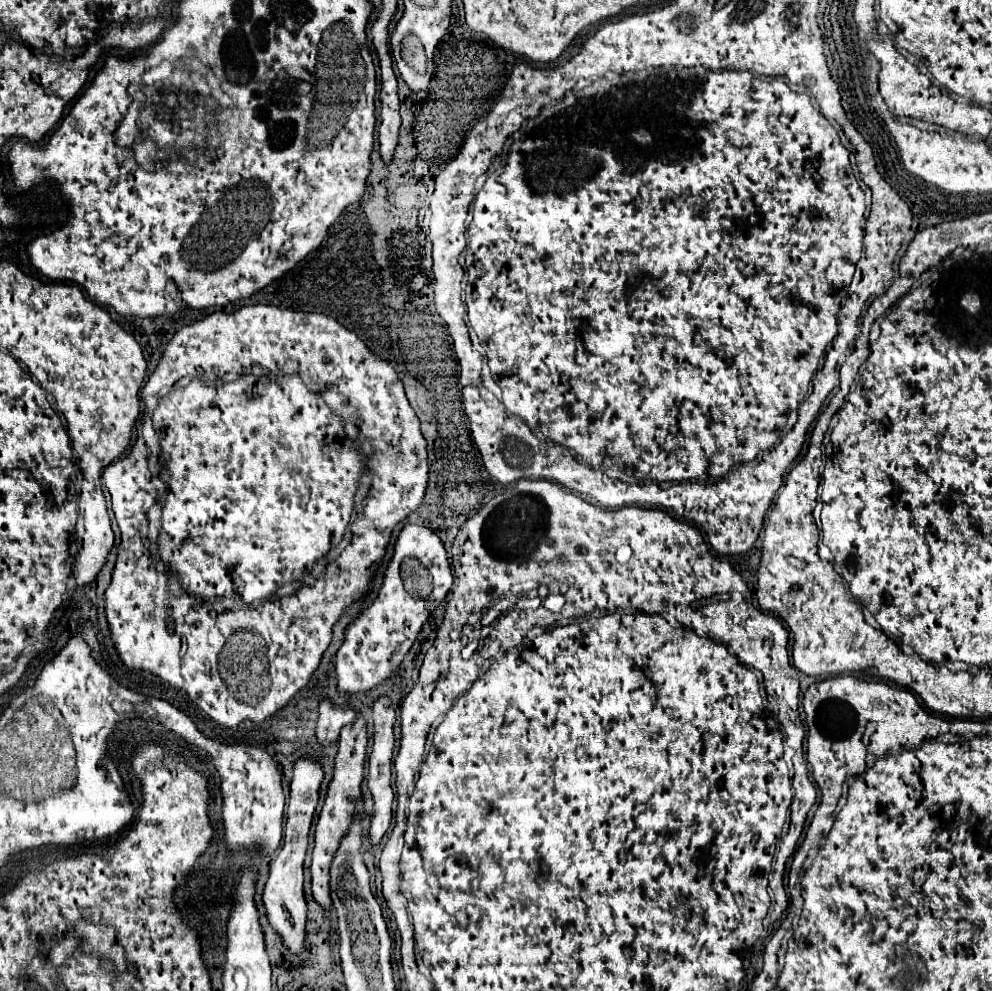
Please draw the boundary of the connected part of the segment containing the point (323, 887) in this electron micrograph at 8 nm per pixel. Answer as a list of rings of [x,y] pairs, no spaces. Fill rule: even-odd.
[[[362,712],[356,714],[356,722],[348,724],[342,728],[340,732],[340,750],[336,754],[336,768],[334,768],[334,778],[328,784],[328,794],[322,806],[322,812],[318,816],[318,824],[316,824],[316,832],[314,832],[314,850],[312,850],[312,894],[314,900],[328,910],[332,906],[330,900],[330,890],[328,890],[328,868],[332,862],[332,856],[338,848],[340,838],[344,836],[344,832],[350,826],[352,820],[352,804],[350,798],[360,798],[360,784],[364,780],[366,774],[366,750],[368,750],[368,732],[366,732],[366,718]]]

